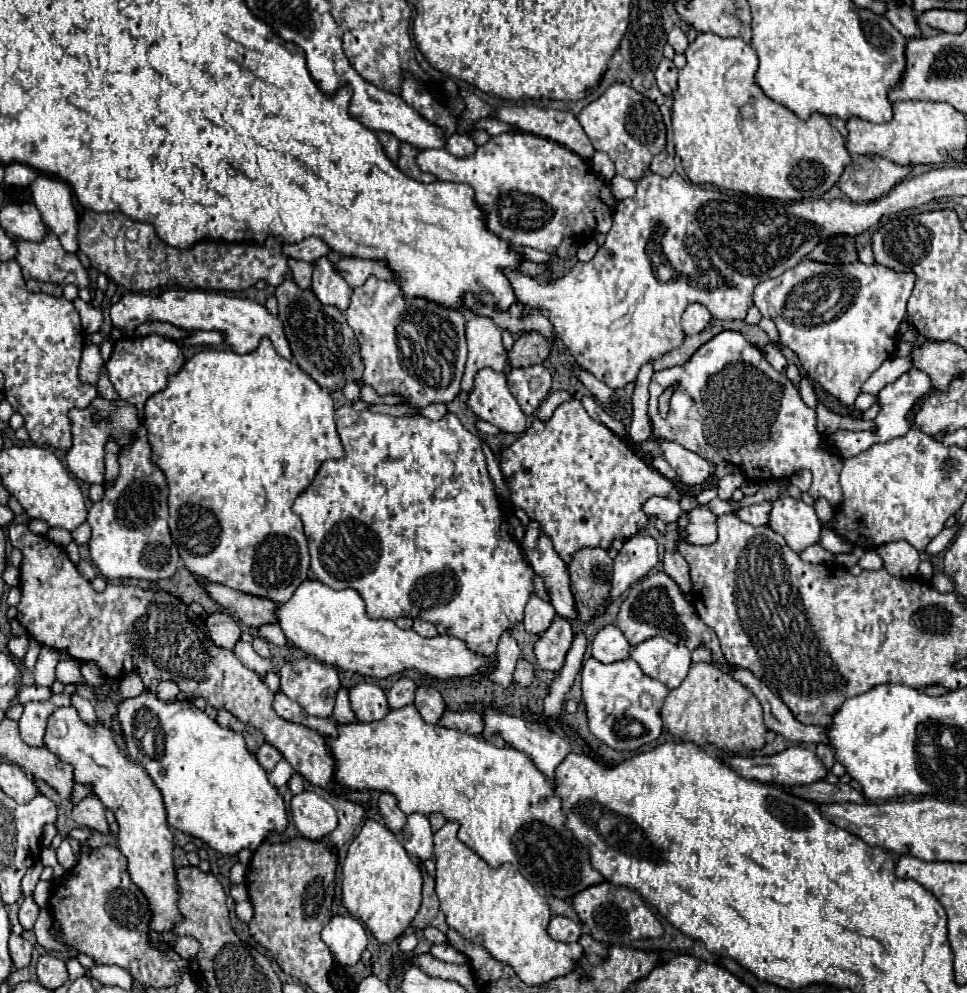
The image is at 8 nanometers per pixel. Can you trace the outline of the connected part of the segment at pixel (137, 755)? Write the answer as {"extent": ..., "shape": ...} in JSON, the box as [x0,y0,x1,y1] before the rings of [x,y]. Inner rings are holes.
{"extent":[117,680,287,854],"shape":[[[167,680],[157,684],[157,692],[143,690],[143,694],[117,704],[117,718],[123,728],[129,758],[143,764],[153,784],[161,790],[169,826],[203,840],[221,854],[237,854],[243,848],[255,852],[269,832],[283,832],[287,828],[285,802],[267,780],[263,766],[247,750],[243,736],[219,726],[203,710],[195,708],[191,700],[177,700],[177,694],[177,684]]]}

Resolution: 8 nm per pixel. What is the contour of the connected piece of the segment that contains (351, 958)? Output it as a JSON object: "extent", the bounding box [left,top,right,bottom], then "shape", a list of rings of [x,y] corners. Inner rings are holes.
{"extent":[321,914,367,966],"shape":[[[349,914],[331,918],[323,928],[321,938],[329,946],[333,958],[345,966],[355,966],[367,948],[367,932],[363,924]]]}

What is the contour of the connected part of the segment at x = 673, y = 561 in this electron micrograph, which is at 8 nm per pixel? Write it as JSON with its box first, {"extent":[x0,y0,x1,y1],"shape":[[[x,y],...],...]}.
{"extent":[663,552,691,592],"shape":[[[667,552],[663,558],[663,570],[667,572],[667,576],[671,576],[677,586],[683,592],[691,592],[691,578],[689,578],[689,566],[685,562],[685,558],[677,552]]]}

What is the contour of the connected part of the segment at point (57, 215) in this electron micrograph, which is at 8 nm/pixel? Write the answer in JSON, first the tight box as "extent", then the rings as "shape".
{"extent":[31,176,79,254],"shape":[[[37,176],[37,180],[31,184],[31,192],[45,226],[59,236],[61,246],[67,252],[75,254],[79,248],[77,246],[79,218],[73,206],[71,186],[51,176]]]}

